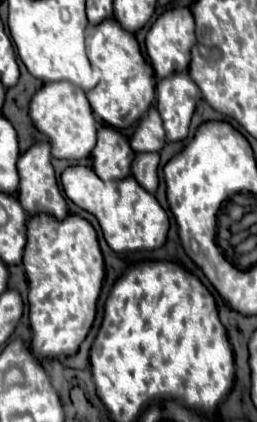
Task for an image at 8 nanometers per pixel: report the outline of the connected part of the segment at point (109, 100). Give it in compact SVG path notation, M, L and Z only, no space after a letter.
M106 17L98 25L86 27L86 51L94 71L100 75L98 85L86 93L92 111L114 129L130 127L146 113L156 97L154 69L150 69L150 63L142 55L136 37L132 33L122 33L122 29L114 25L114 17Z

